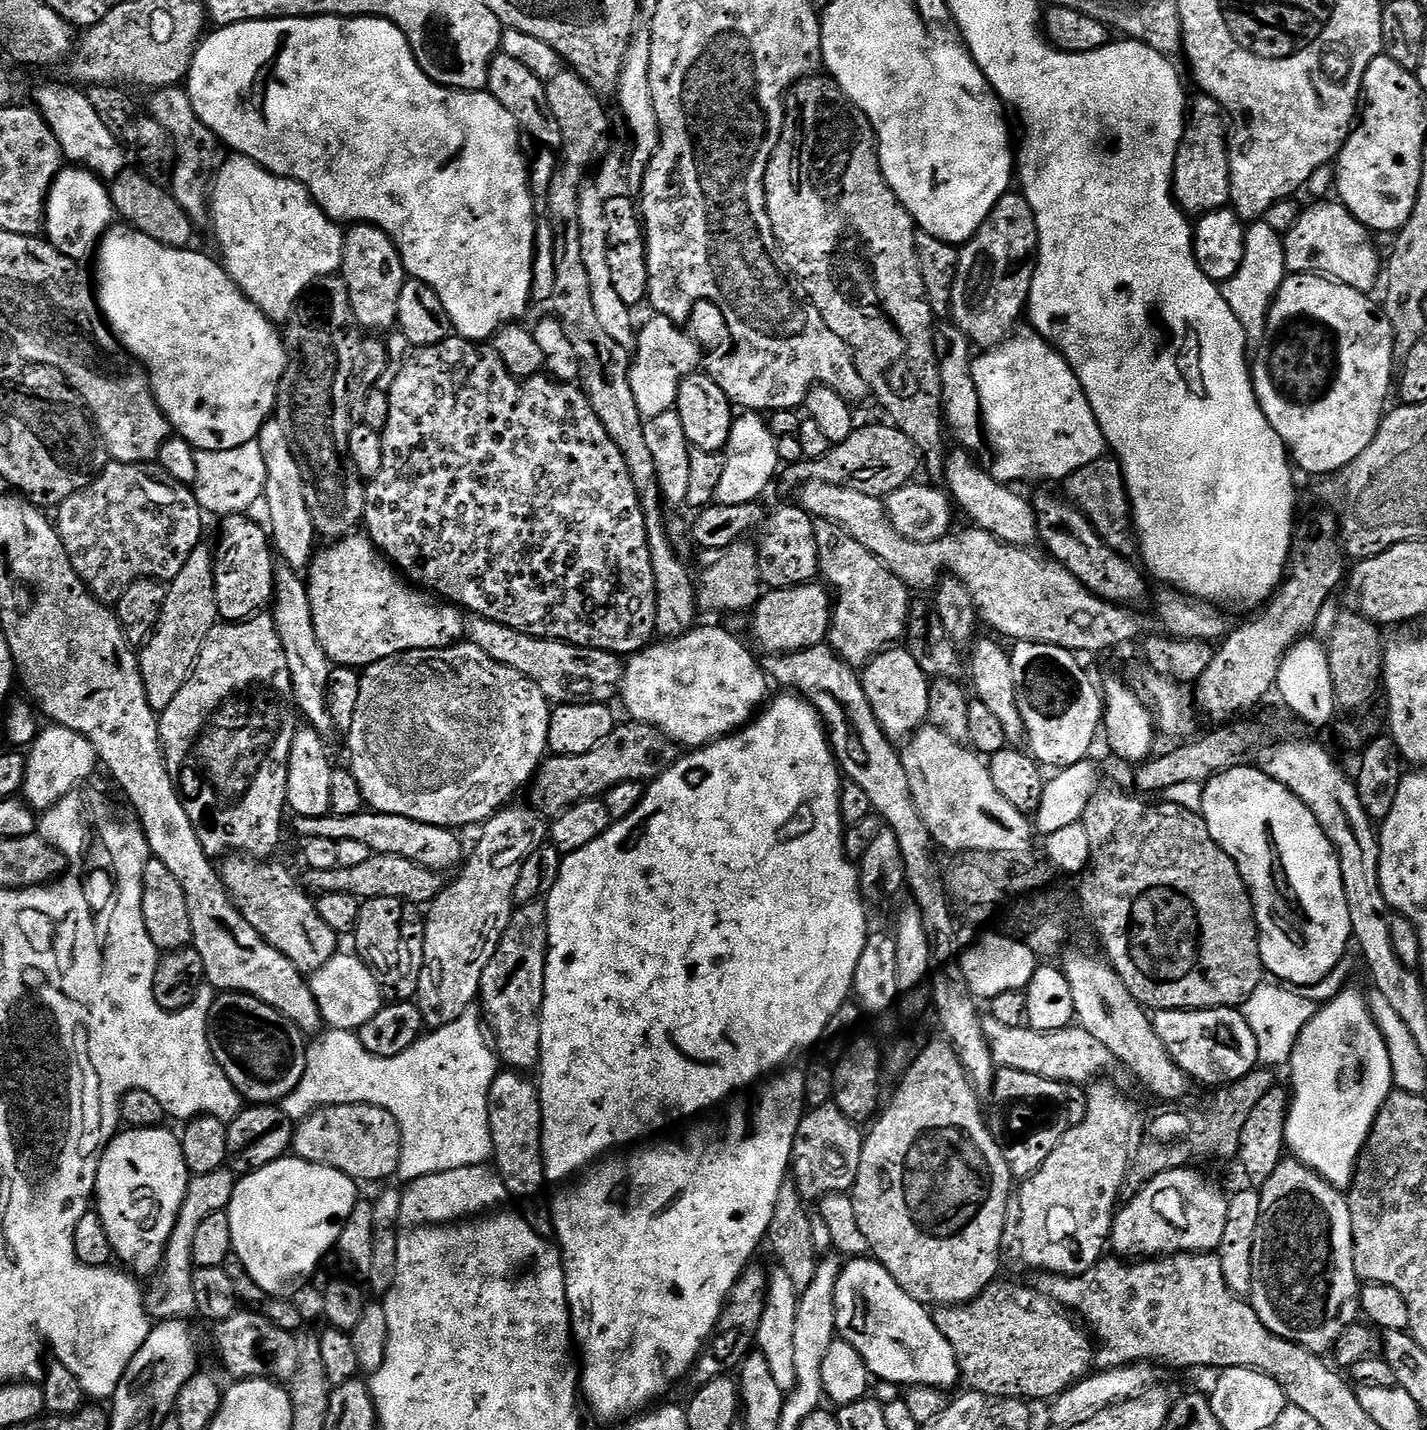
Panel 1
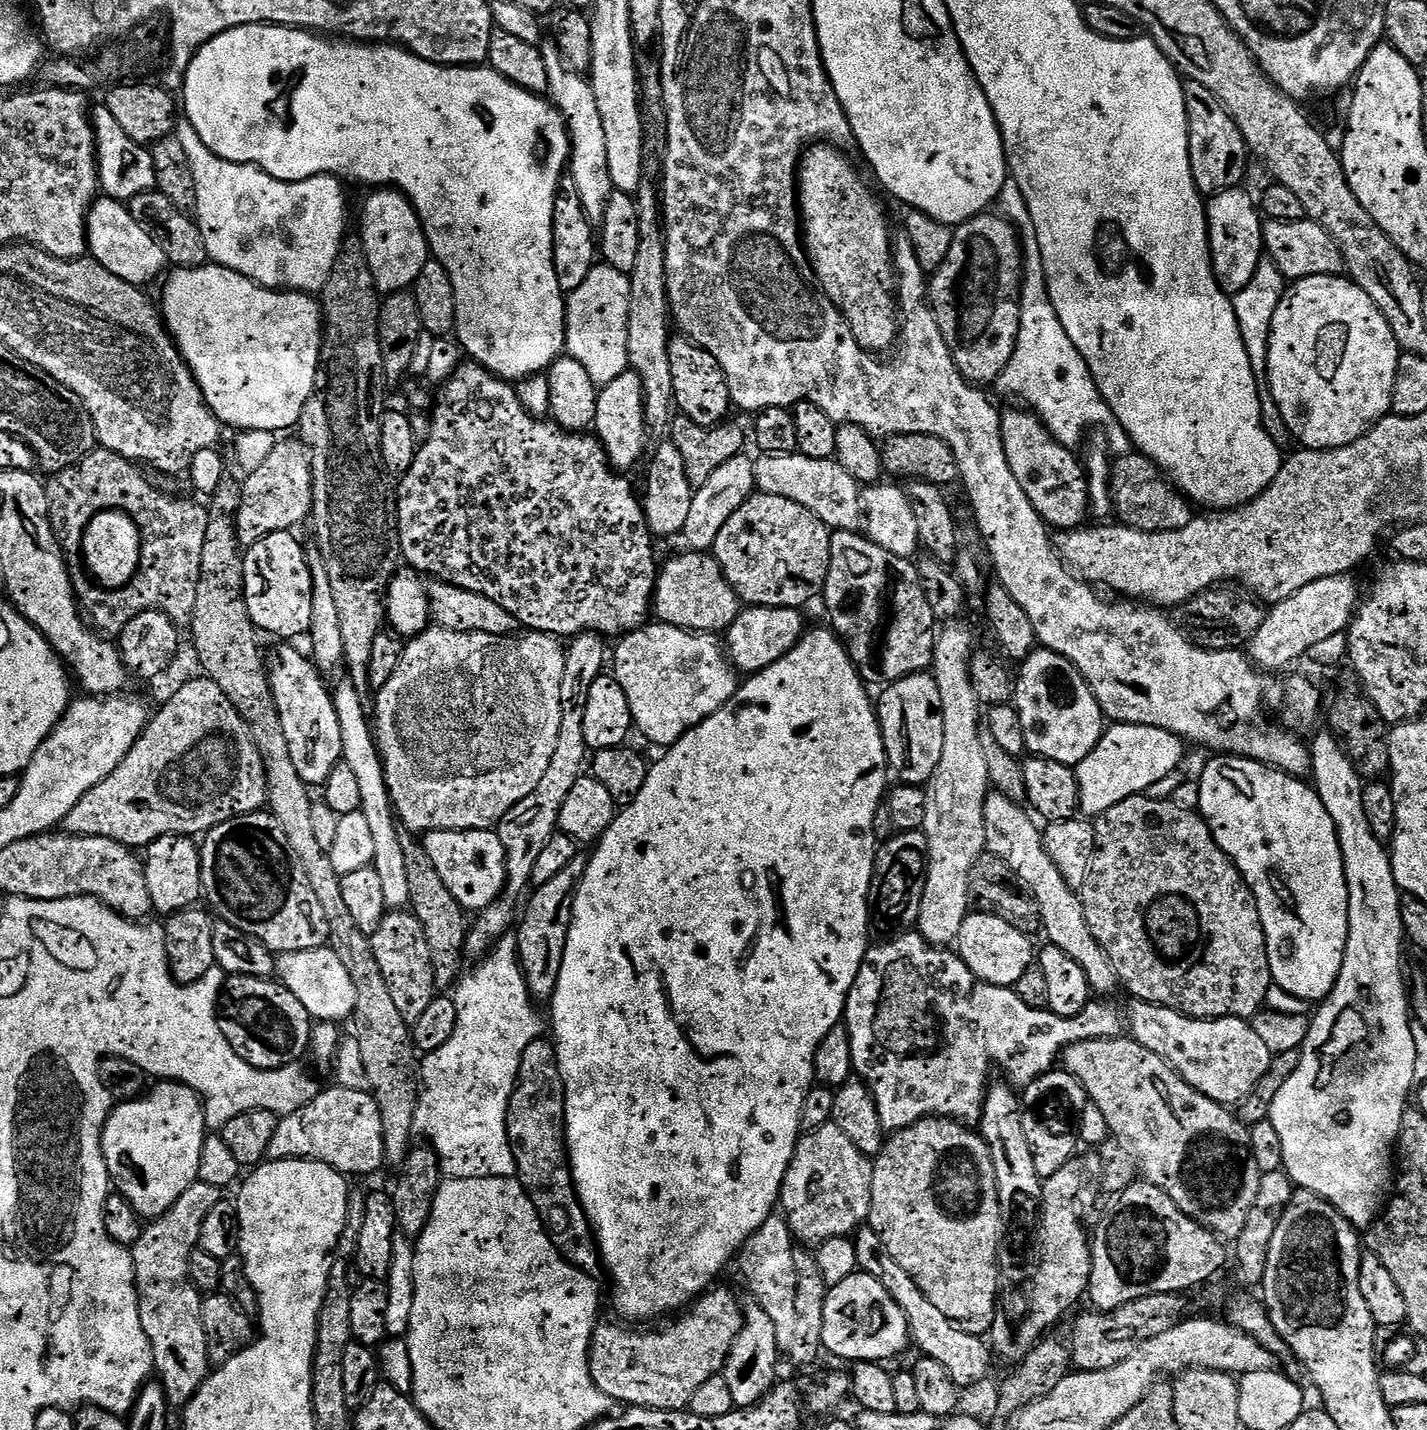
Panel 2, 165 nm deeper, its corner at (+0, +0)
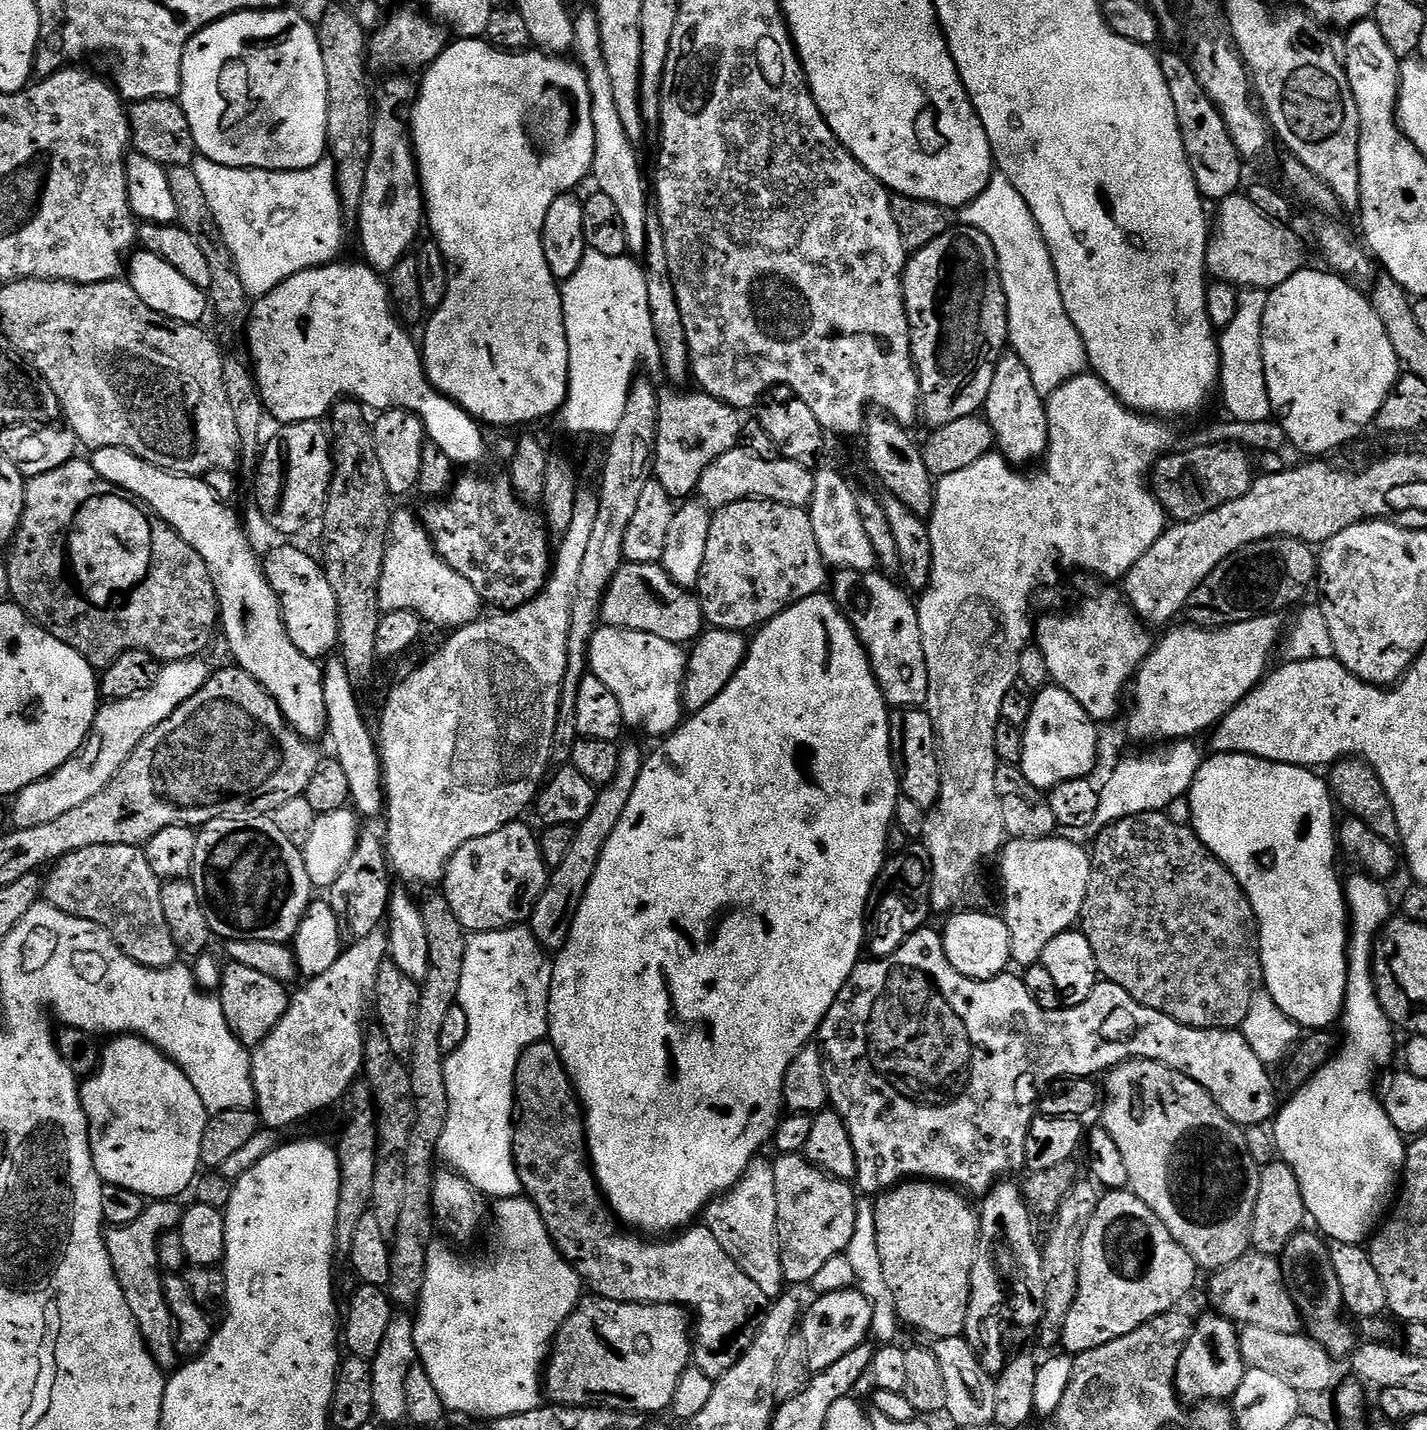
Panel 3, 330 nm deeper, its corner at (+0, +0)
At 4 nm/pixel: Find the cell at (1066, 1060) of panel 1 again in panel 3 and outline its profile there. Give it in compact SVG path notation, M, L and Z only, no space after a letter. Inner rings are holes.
M1123 1060L1103 1079L1102 1125L1122 1154L1128 1175L1127 1187L1162 1218L1166 1230L1174 1234L1201 1269L1219 1270L1230 1266L1230 1262L1238 1262L1242 1254L1250 1251L1252 1243L1254 1202L1258 1202L1261 1169L1254 1157L1247 1156L1245 1129L1226 1118L1214 1098L1210 1098L1198 1082L1157 1060Z

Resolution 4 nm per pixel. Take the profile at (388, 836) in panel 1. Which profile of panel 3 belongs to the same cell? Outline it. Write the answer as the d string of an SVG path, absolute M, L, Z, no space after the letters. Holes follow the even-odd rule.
M513 822L494 830L494 834L474 838L457 850L444 871L442 893L448 901L454 902L454 916L466 933L493 932L531 921L532 911L546 890L549 875L550 869L542 858L537 833L532 833L524 822Z

